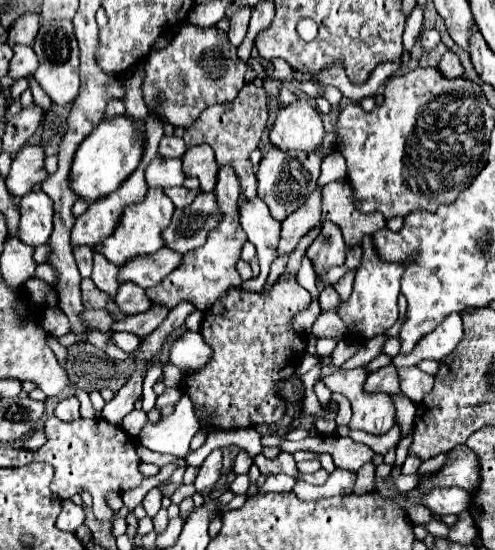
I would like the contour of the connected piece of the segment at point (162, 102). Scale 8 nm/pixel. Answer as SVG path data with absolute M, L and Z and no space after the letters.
M184 24L164 50L150 52L142 70L142 98L146 106L172 126L188 128L204 108L232 102L246 84L244 74L248 68L238 60L236 48L226 40L226 32Z

